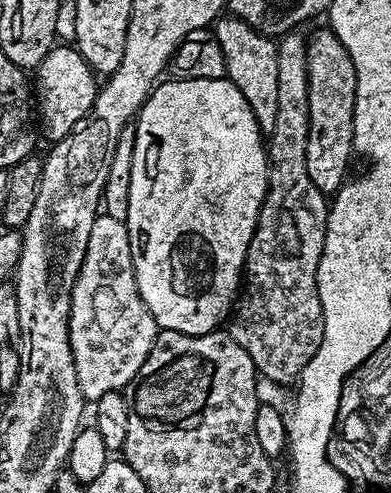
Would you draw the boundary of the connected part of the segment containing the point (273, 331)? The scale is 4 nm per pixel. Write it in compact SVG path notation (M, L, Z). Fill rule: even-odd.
M301 33L280 36L277 43L279 65L279 98L275 129L267 135L269 156L269 188L259 213L251 245L247 249L243 282L227 323L227 334L243 348L268 382L296 384L307 361L315 357L315 349L323 341L323 305L319 301L317 270L325 244L325 226L329 220L327 196L311 181L307 173L307 137L309 136L309 102L307 101L307 39Z

